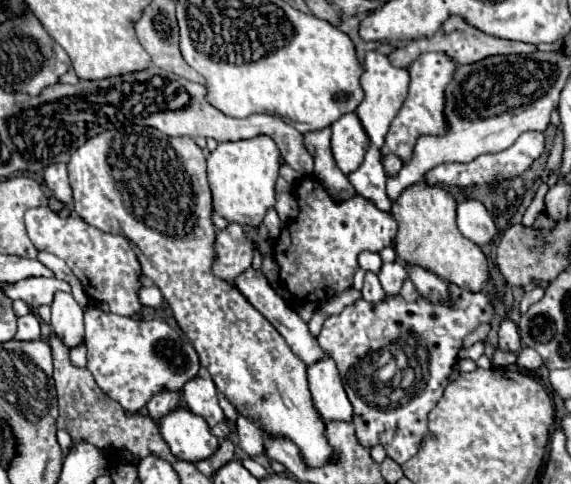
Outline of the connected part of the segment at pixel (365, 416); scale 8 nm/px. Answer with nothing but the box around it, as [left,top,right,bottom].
[318,284,494,464]

